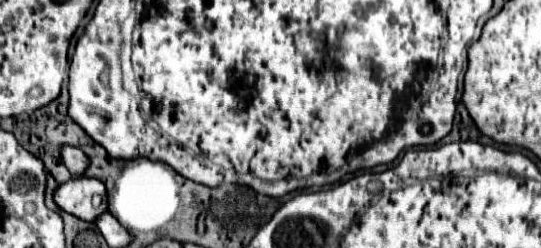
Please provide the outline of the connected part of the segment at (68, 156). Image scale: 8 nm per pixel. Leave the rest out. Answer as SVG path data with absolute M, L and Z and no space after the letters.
M63 146L63 162L65 166L69 168L69 172L73 176L83 176L85 170L89 168L89 158L79 150L79 148L73 148L73 146Z

